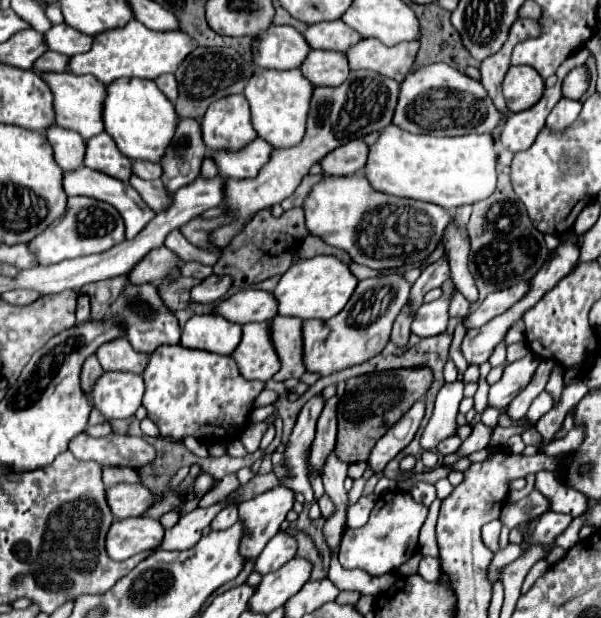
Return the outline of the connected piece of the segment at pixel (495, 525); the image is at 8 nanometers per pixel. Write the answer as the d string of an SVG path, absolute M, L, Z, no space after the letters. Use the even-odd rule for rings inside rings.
M493 520L489 524L485 524L482 528L482 540L483 544L491 550L491 552L497 552L499 550L499 538L501 534L502 524L499 520Z

